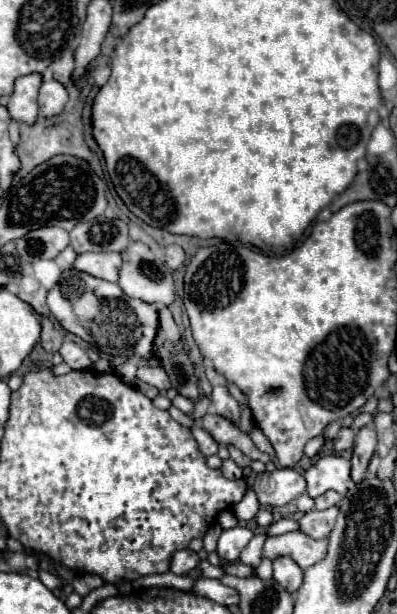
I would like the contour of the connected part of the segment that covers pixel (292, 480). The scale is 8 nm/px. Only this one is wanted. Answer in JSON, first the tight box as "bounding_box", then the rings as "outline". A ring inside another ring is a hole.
{"bounding_box":[251,468,307,506],"outline":[[[277,468],[273,472],[257,474],[251,486],[257,494],[259,504],[265,506],[283,506],[295,500],[307,490],[305,478],[295,468]]]}

